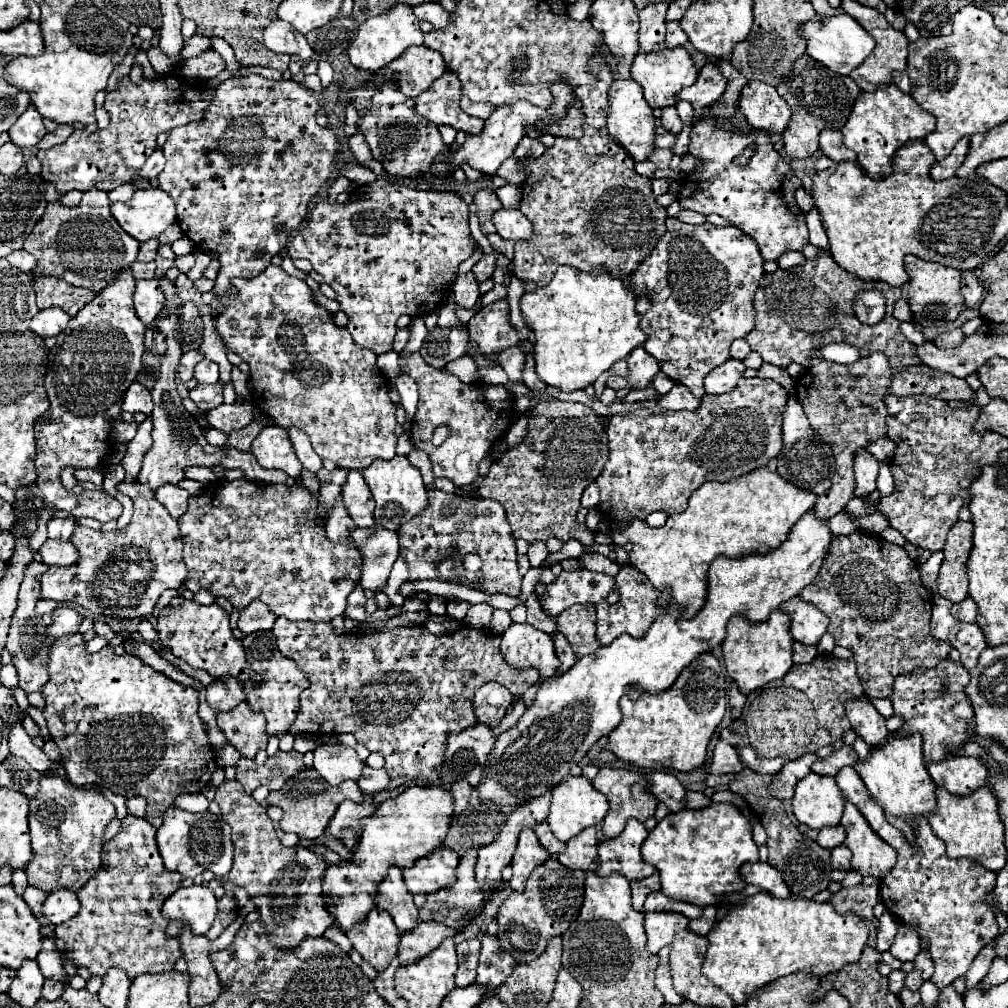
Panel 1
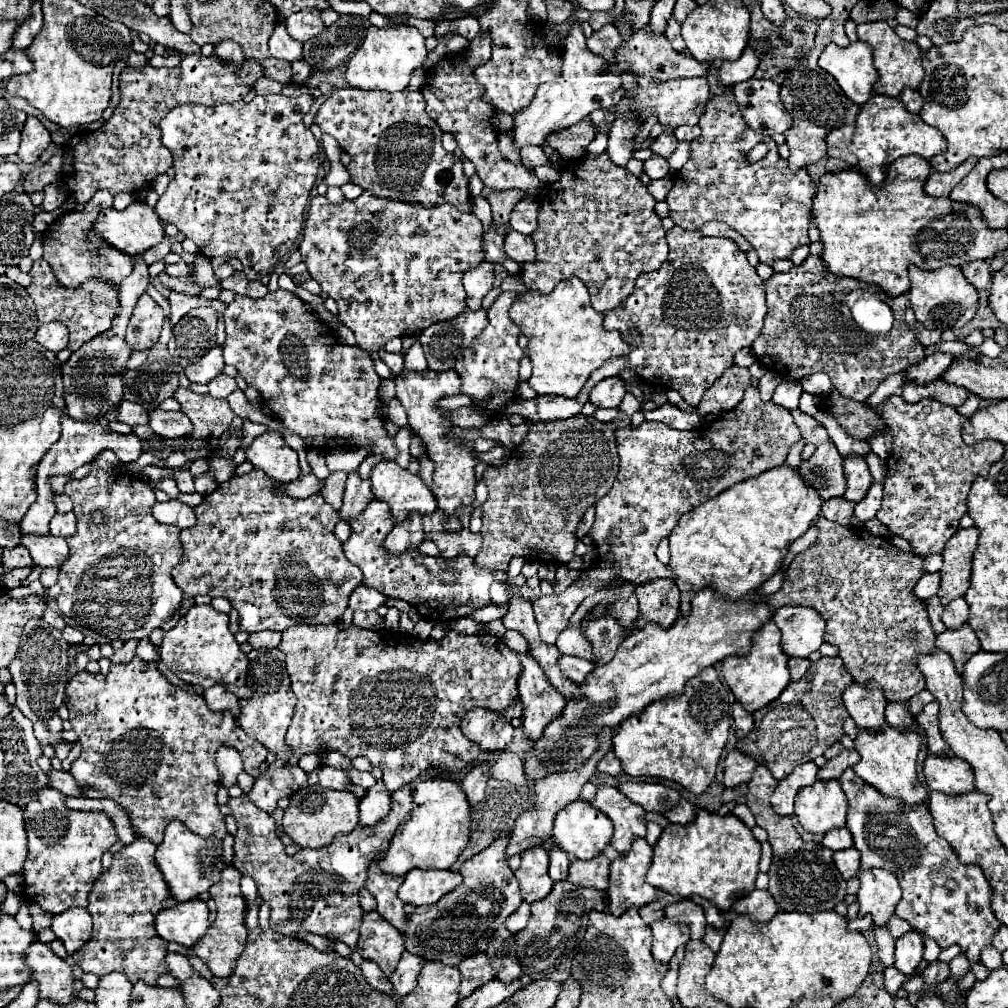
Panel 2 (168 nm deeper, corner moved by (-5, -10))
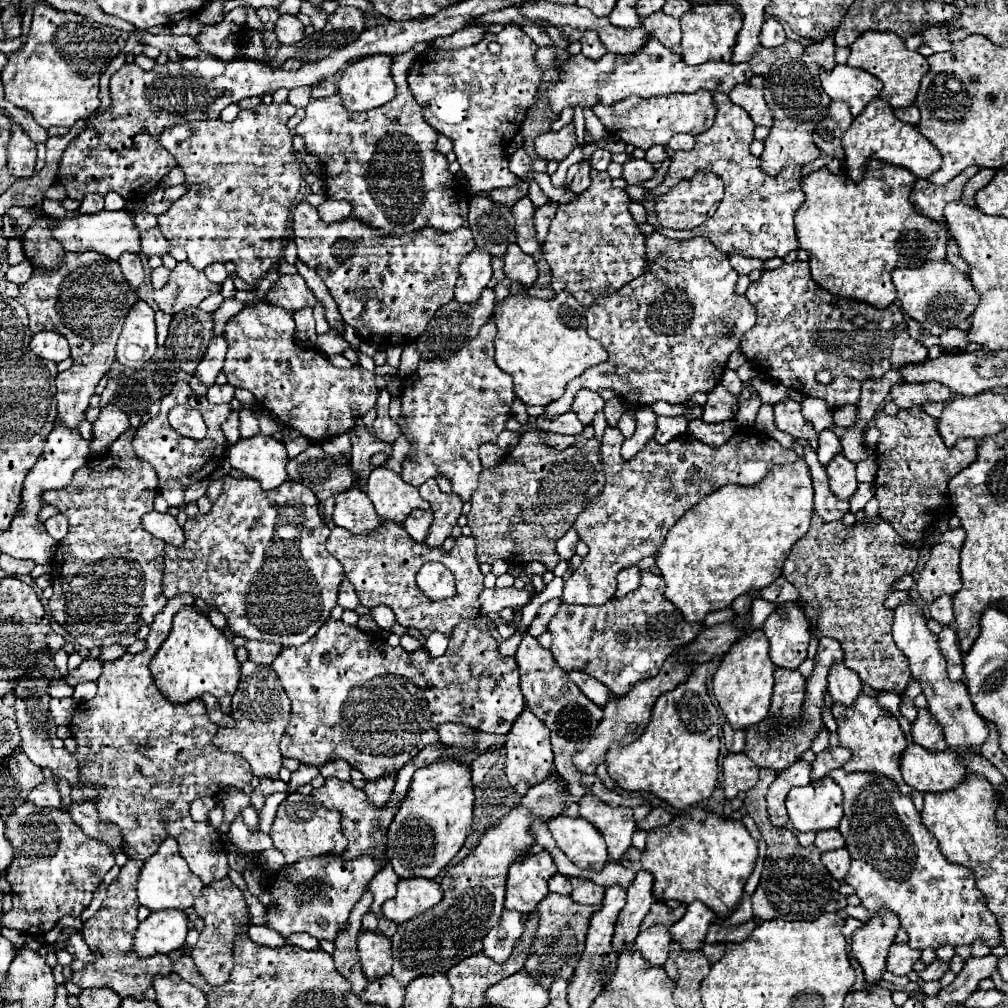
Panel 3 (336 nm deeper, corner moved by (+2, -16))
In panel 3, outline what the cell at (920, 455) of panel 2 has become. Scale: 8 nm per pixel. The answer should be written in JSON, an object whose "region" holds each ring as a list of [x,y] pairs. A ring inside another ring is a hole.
{"region":[[[920,406],[898,410],[894,416],[880,410],[874,426],[880,430],[876,448],[878,474],[874,480],[880,516],[888,520],[900,536],[914,542],[916,548],[926,548],[926,538],[932,538],[930,546],[934,546],[940,540],[940,534],[934,534],[936,524],[952,512],[948,480],[976,460],[976,440],[964,438],[948,448],[940,440],[936,420],[930,418]]]}

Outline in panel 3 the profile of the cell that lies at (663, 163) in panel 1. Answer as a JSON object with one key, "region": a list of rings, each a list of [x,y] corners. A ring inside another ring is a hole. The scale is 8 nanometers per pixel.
{"region":[[[632,158],[632,160],[628,160],[628,162],[622,164],[622,178],[624,178],[628,184],[638,186],[638,184],[642,184],[644,180],[652,178],[652,174],[654,174],[654,168],[652,168],[652,164],[646,162],[646,160]]]}

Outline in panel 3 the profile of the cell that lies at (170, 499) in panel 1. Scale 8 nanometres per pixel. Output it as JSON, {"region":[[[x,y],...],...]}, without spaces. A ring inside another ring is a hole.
{"region":[[[156,510],[148,512],[142,516],[142,526],[144,526],[144,530],[148,530],[152,536],[164,540],[166,544],[172,544],[172,546],[184,544],[184,532],[172,514],[160,514]]]}

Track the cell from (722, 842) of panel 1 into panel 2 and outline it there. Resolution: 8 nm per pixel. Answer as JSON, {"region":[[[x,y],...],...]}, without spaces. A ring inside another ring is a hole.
{"region":[[[699,810],[691,824],[669,824],[663,828],[659,842],[653,848],[653,862],[647,872],[647,882],[677,896],[701,896],[711,900],[719,910],[729,910],[733,900],[755,888],[759,874],[761,844],[737,816],[711,814]]]}

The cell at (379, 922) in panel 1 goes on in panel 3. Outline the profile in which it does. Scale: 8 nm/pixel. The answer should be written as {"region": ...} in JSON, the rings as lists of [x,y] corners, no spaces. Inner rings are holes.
{"region":[[[360,932],[358,936],[358,956],[364,976],[372,982],[386,974],[392,968],[392,944],[380,932]]]}

